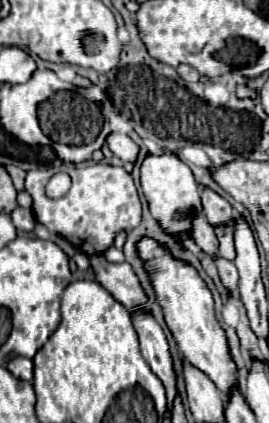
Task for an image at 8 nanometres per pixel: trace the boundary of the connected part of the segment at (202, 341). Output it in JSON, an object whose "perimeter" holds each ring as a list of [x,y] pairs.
{"perimeter":[[[149,237],[141,239],[137,243],[137,251],[145,261],[145,267],[149,271],[149,277],[157,293],[157,301],[163,307],[165,323],[171,329],[185,361],[197,367],[199,371],[203,371],[225,395],[225,399],[229,399],[231,389],[239,387],[237,365],[229,353],[227,335],[215,317],[211,291],[207,289],[207,285],[203,283],[203,279],[191,265],[171,257],[171,253],[163,245],[159,245],[155,239],[149,239]]]}

